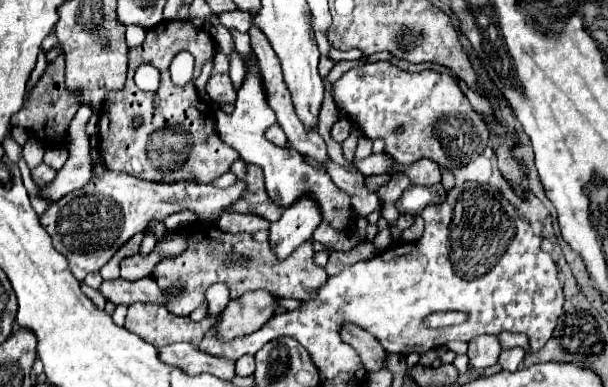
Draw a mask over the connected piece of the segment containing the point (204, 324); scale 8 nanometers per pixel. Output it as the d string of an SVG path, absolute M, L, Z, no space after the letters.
M132 303L128 305L124 327L136 333L146 343L152 343L156 349L178 343L178 341L186 341L198 347L204 333L214 325L214 321L216 319L210 317L210 319L202 319L194 323L188 317L174 315L168 309L158 307L158 305Z

